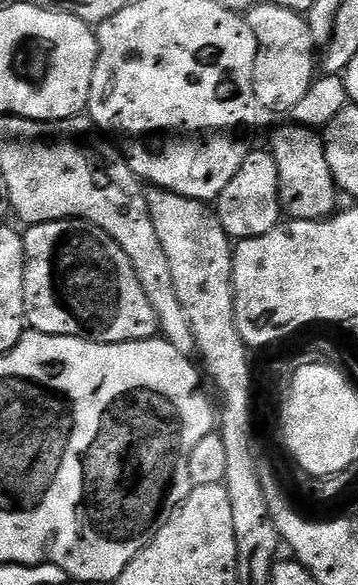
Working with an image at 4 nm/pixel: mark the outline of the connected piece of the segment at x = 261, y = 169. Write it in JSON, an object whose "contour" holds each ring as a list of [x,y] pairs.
{"contour":[[[250,150],[248,157],[244,157],[244,165],[240,165],[240,173],[236,173],[236,177],[228,181],[224,193],[218,195],[216,210],[220,225],[224,225],[224,233],[234,241],[260,237],[283,222],[280,177],[274,156],[269,150]]]}

